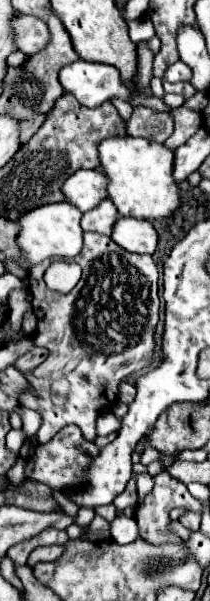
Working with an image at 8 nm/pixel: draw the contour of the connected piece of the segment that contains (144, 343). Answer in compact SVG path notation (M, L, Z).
M85 232L85 246L73 260L83 268L83 276L69 294L53 292L43 282L43 272L53 260L39 262L39 266L33 266L27 276L27 284L33 294L33 312L37 316L37 330L33 334L33 340L35 344L45 344L45 348L49 350L49 358L33 372L25 372L33 392L21 394L19 404L41 414L41 428L37 432L39 442L49 442L67 424L79 426L84 438L93 440L97 436L95 420L101 414L103 406L109 404L109 400L117 399L117 386L125 380L125 376L143 370L153 358L153 332L159 320L159 272L153 258L123 250L111 240L111 236Z

